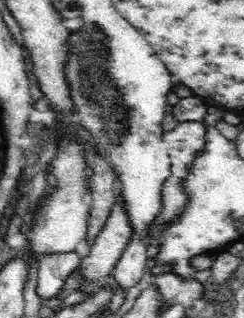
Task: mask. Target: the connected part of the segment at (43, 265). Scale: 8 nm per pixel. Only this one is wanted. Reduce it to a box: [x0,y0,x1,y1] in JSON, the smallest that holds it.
[36,251,80,302]

